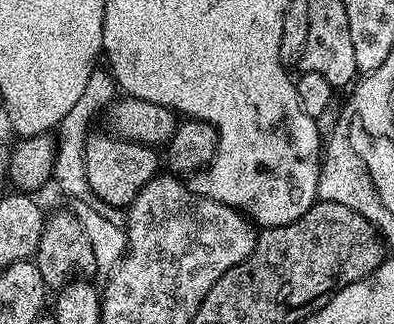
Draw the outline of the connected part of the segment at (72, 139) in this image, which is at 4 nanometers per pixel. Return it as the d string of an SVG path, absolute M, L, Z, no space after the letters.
M97 67L89 75L88 84L81 93L80 100L73 105L65 117L59 122L57 128L55 159L53 165L52 178L58 187L68 196L70 200L79 200L87 205L97 207L98 212L107 217L112 222L122 224L125 219L125 213L122 208L109 206L107 203L100 203L99 199L89 189L88 178L86 176L85 166L85 145L87 144L91 129L89 125L95 115L102 111L116 98L117 88L115 79L112 77L108 68Z

